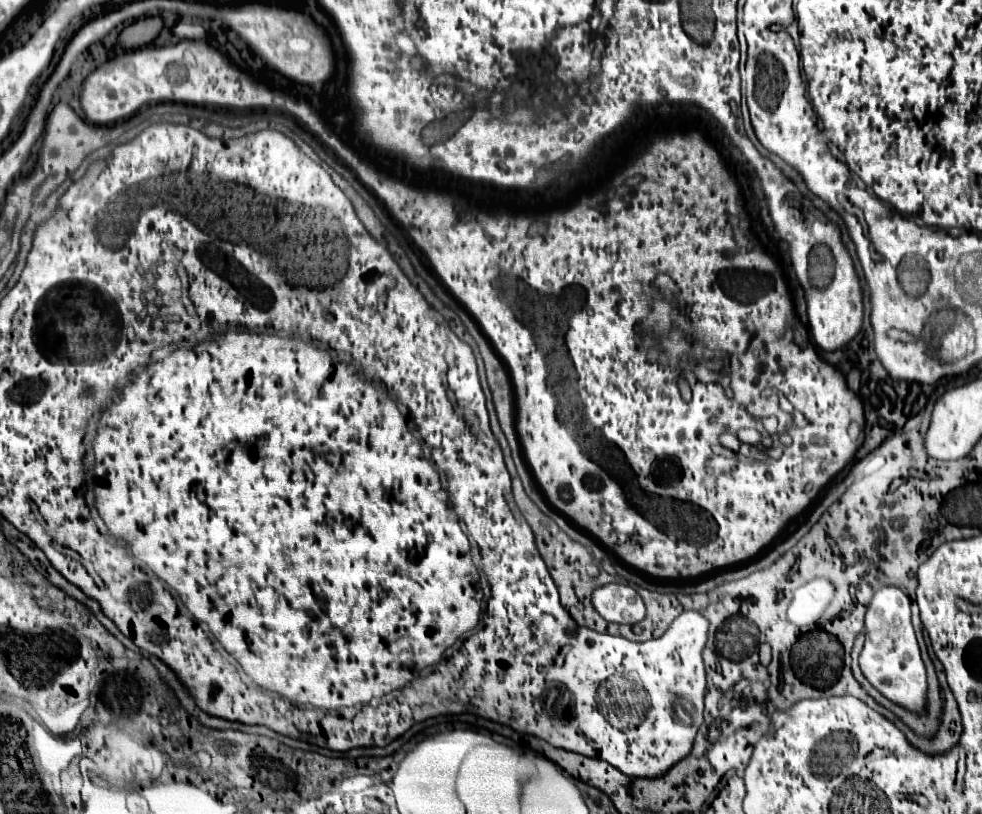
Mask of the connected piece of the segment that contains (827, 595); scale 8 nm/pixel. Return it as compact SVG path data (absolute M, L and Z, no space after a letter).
M817 578L795 592L795 598L787 610L787 616L801 630L817 625L819 616L833 598L833 586L825 578Z

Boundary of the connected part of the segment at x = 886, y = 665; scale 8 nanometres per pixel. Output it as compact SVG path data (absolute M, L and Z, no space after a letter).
M883 586L873 596L865 616L865 646L859 654L859 668L871 686L877 688L887 700L909 712L925 714L927 676L917 640L917 632L921 630L916 630L912 624L912 601L895 586Z

